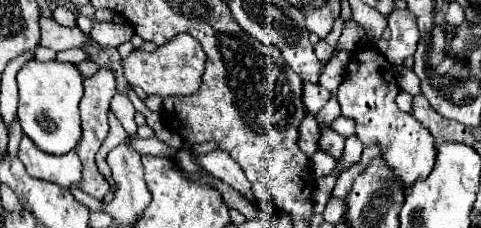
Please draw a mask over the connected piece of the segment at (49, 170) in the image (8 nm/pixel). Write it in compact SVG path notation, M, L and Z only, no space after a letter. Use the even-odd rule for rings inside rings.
M22 137L18 159L24 163L28 175L72 189L82 183L82 161L76 151L66 155L48 155L34 145L30 137Z

